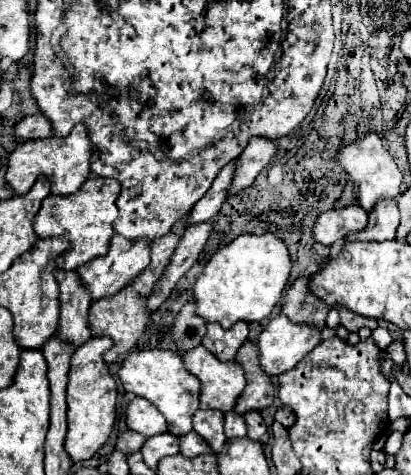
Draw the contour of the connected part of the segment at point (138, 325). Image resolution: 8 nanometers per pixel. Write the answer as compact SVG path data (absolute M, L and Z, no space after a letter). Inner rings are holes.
M119 290L117 294L109 296L109 298L101 298L101 300L95 300L89 308L89 326L91 326L91 334L93 336L109 336L113 340L113 348L109 348L105 354L103 354L103 360L107 364L115 362L117 356L129 352L135 342L139 340L139 336L143 334L145 330L145 324L147 324L147 316L149 312L145 310L145 296L137 294L135 290Z

